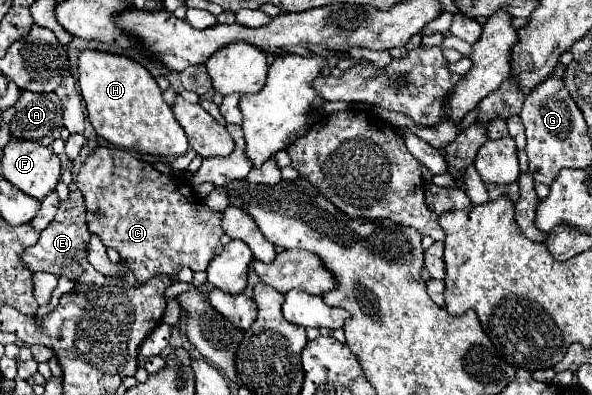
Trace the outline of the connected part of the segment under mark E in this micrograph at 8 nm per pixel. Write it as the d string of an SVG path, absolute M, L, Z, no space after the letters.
M78 190L70 192L66 200L58 202L56 216L48 224L48 228L40 232L38 242L22 252L24 266L32 274L50 272L54 276L66 276L66 278L74 280L76 286L80 286L80 288L88 288L90 290L90 288L104 286L106 278L98 270L94 270L94 266L88 262L86 248L88 248L88 242L90 242L90 232L86 228L84 216L86 216L86 210L84 210L84 202L82 202L82 194Z

